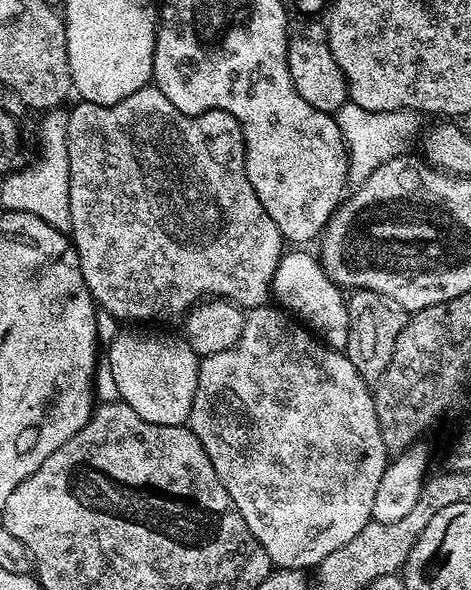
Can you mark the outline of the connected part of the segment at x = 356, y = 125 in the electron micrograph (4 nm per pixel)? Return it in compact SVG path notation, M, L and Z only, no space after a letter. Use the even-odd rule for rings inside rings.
M349 102L334 112L334 118L348 148L348 182L352 185L366 181L378 165L405 154L421 122L415 111L371 111Z

